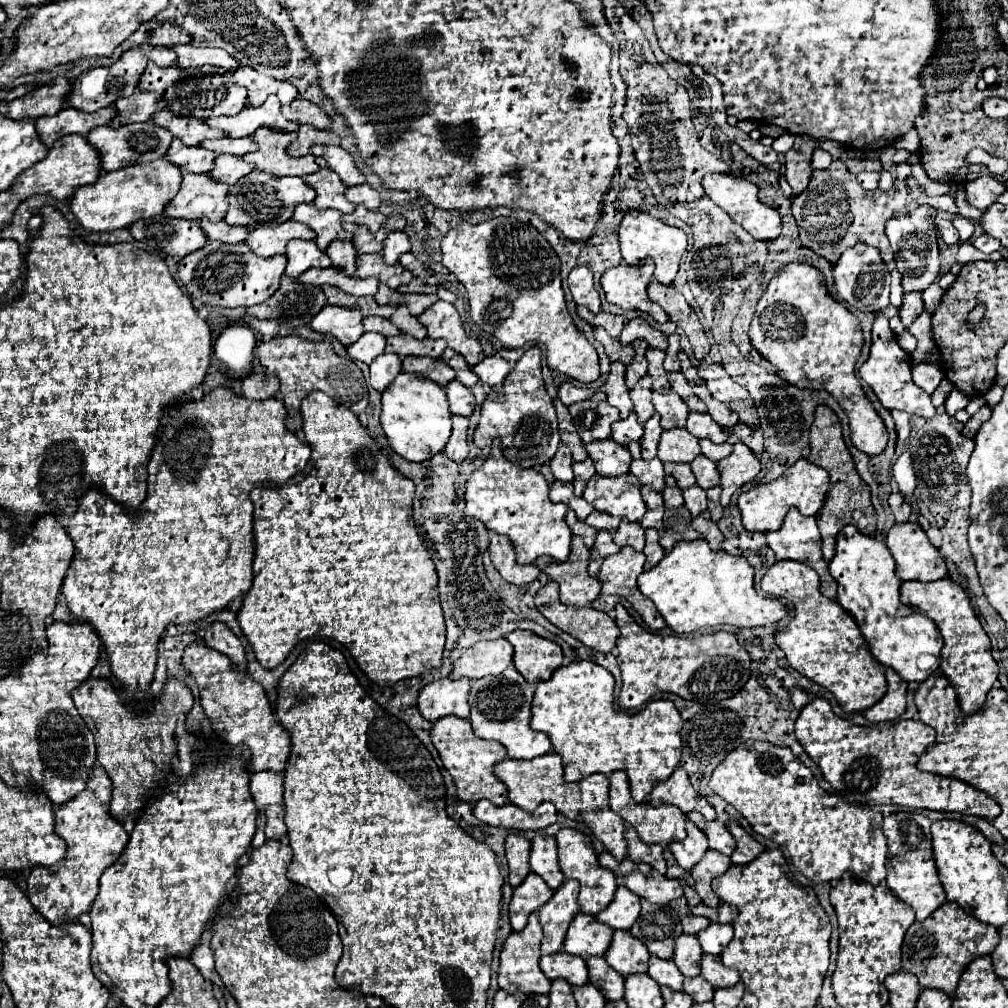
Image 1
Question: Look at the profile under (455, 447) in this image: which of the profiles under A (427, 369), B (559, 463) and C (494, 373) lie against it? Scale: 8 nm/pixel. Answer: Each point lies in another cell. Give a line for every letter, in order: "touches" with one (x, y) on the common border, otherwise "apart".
A: apart
B: apart
C: apart

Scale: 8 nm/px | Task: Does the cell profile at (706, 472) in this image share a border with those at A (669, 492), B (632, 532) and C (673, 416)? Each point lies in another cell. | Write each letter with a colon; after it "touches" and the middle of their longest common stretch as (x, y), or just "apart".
A: apart
B: apart
C: apart

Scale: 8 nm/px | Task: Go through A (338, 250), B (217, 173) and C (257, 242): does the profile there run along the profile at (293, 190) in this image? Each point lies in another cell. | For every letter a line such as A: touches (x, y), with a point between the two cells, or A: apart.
A: apart
B: touches (243, 177)
C: touches (271, 225)

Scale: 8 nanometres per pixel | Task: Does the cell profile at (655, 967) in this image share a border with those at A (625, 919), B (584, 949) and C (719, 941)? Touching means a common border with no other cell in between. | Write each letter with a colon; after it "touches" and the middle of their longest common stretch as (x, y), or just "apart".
A: apart
B: apart
C: apart

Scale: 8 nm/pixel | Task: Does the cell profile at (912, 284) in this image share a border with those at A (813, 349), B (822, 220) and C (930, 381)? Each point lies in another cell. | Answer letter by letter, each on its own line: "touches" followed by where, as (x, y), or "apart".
A: apart
B: touches (888, 238)
C: apart

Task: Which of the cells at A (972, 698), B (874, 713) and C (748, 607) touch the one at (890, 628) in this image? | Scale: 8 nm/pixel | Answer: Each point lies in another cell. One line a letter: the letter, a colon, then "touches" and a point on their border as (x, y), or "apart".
A: touches (924, 615)
B: touches (897, 674)
C: apart

